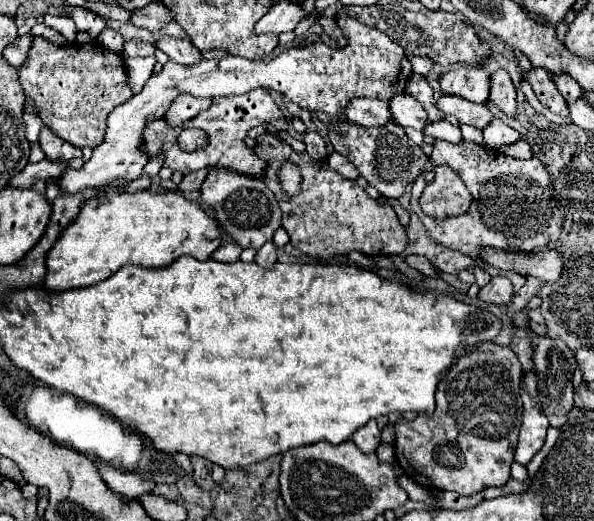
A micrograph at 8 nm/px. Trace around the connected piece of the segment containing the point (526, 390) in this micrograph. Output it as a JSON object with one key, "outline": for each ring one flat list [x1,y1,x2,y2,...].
{"outline":[[529,371,521,381,521,397,523,397,523,423,519,431,519,441,515,449,515,461,527,465,535,453,541,451,545,443,545,433,549,421,541,409,539,393,537,393,537,373]]}

